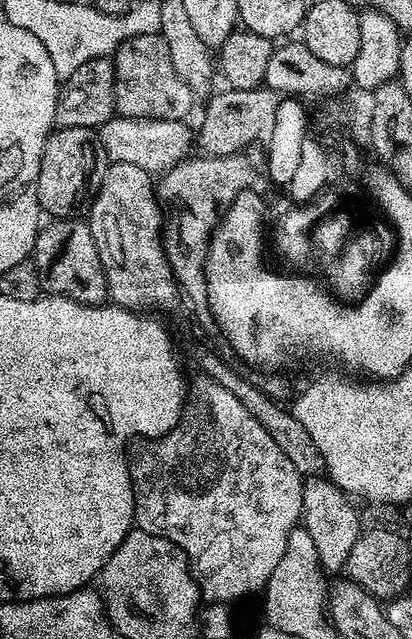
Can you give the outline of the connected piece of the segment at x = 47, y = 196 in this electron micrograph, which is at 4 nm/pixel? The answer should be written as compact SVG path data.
M56 127L43 147L41 166L34 183L40 209L46 215L48 212L51 218L70 217L76 211L79 195L87 188L87 179L98 177L104 171L104 161L99 161L99 158L100 141L92 129Z

